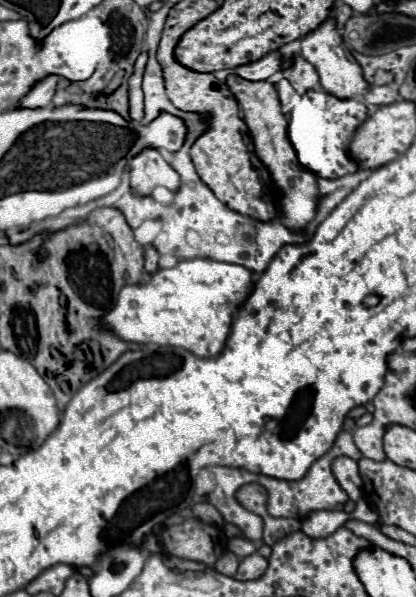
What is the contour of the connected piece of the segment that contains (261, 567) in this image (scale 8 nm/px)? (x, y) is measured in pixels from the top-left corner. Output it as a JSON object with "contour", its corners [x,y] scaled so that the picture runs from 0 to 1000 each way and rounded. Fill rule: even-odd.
{"contour":[[[606,928],[606,931],[591,931],[577,948],[572,948],[572,958],[567,958],[567,972],[620,972],[644,951],[644,938],[630,935],[625,928]]]}

